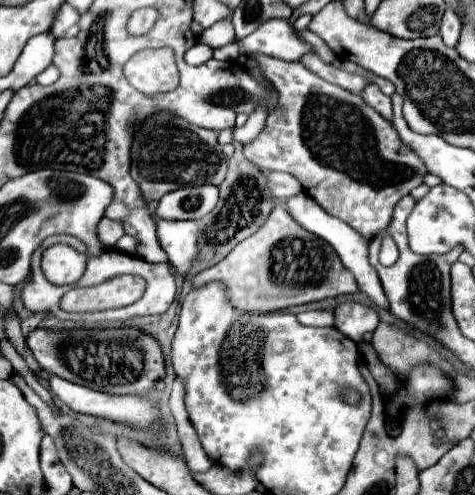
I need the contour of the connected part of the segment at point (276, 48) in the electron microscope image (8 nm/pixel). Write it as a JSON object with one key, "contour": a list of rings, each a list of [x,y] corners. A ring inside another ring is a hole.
{"contour":[[[268,19],[244,39],[214,49],[213,58],[236,60],[242,51],[256,51],[284,61],[300,61],[302,55],[312,51],[312,47],[294,31],[294,27],[290,27],[288,19]]]}

